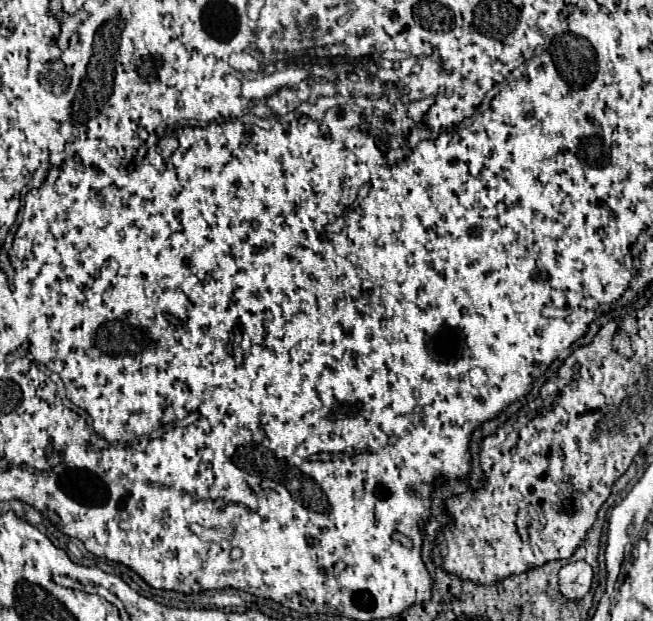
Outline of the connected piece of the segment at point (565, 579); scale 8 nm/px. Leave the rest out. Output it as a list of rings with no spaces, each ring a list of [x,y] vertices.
[[[584,560],[570,562],[560,568],[560,588],[568,600],[580,600],[592,586],[592,566]]]

